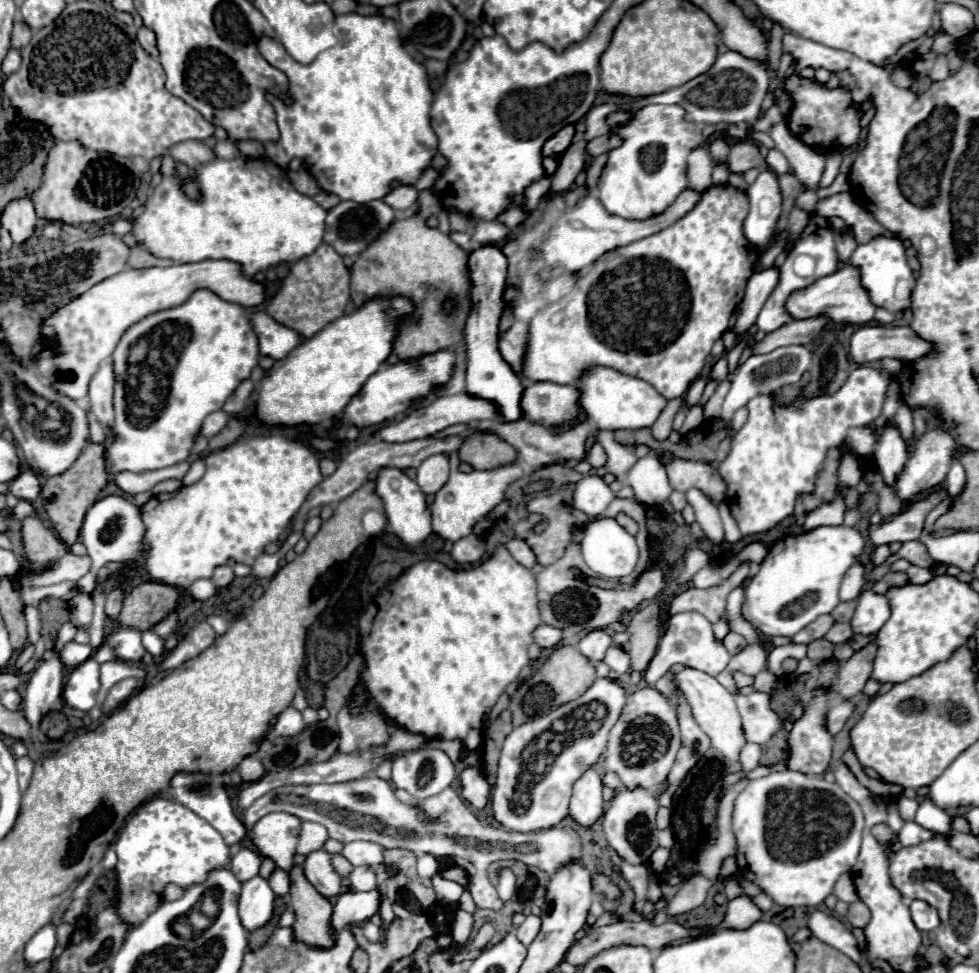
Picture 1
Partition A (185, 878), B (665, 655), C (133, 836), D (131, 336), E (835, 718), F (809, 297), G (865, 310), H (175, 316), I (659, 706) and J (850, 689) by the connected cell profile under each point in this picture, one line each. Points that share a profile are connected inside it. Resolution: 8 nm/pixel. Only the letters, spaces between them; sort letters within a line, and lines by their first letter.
A C
B
D H
E
F G
I
J

